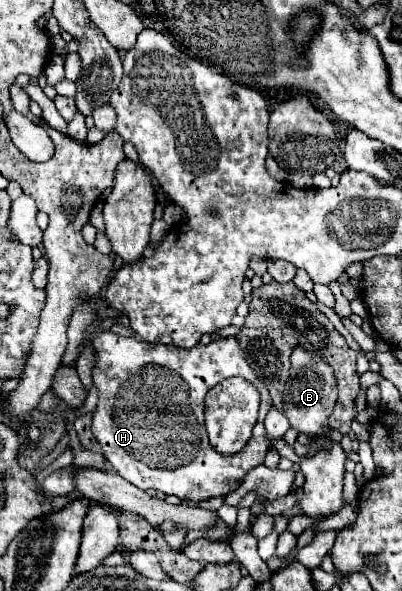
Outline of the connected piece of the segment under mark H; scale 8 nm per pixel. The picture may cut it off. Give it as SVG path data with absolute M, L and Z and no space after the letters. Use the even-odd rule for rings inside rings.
M102 331L94 335L92 345L96 359L92 381L98 389L92 433L120 477L140 489L158 489L166 495L202 501L238 489L244 475L264 463L268 437L262 421L270 409L270 393L256 373L250 371L234 337L212 339L208 345L198 343L198 347L180 349ZM236 375L254 383L258 389L260 419L252 439L238 455L218 455L210 447L204 429L204 397L216 383Z

